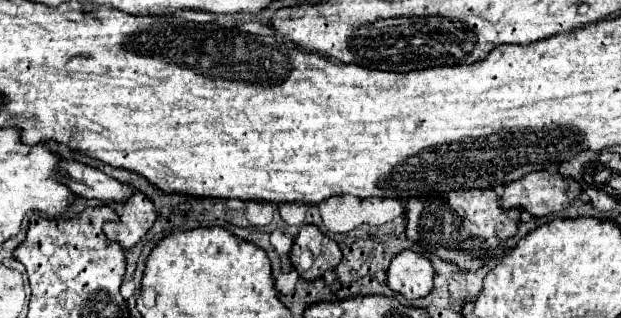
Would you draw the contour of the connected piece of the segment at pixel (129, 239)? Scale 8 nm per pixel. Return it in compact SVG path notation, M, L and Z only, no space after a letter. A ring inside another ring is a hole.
M136 191L134 197L130 197L130 201L126 201L126 205L122 207L120 219L116 223L108 223L104 227L104 233L108 241L114 241L124 251L128 251L148 233L154 221L156 221L156 209L152 201L144 193Z

